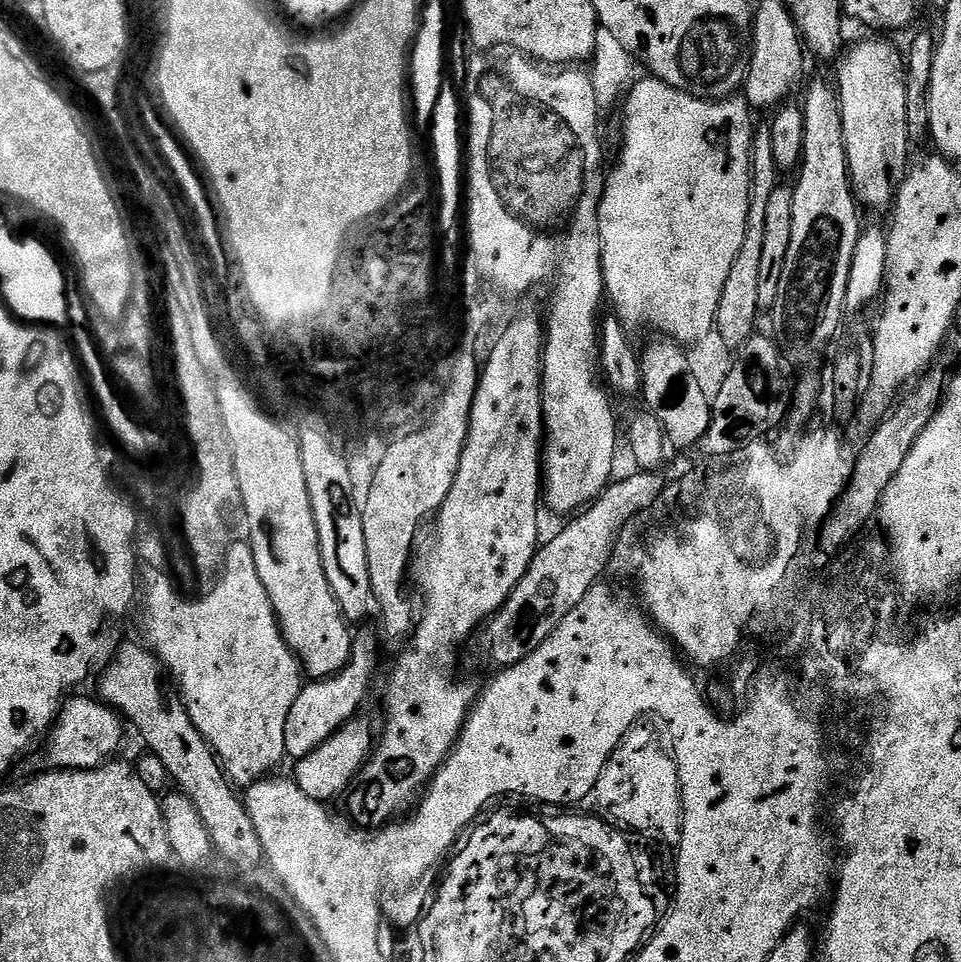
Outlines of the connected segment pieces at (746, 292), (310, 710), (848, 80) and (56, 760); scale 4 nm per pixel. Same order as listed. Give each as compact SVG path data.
M757 127L752 137L752 185L750 186L750 210L746 214L746 236L742 238L742 250L730 266L726 286L722 289L722 298L718 302L714 330L721 334L732 350L747 342L757 331L756 315L762 312L758 302L758 273L762 259L762 241L766 234L766 205L770 203L770 194L778 186L778 169L774 162L774 142L771 127Z
M364 632L355 637L352 656L342 671L334 676L313 679L312 684L305 683L300 689L294 706L290 706L290 715L286 718L285 753L312 754L322 746L335 732L338 732L345 720L361 711L360 703L368 696L368 687L372 684L372 675L376 672L377 637Z
M864 38L843 53L840 64L840 113L852 191L865 209L893 207L896 191L910 167L906 60L888 40Z
M80 694L71 695L63 701L57 722L47 737L43 758L32 762L34 771L91 771L115 757L113 755L124 736L124 722L120 714L95 697L76 695Z

